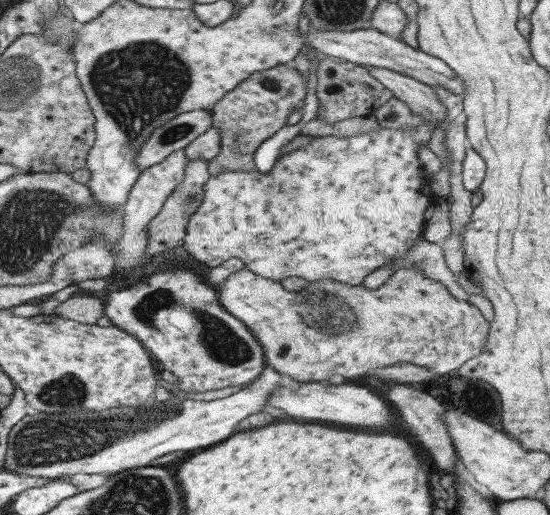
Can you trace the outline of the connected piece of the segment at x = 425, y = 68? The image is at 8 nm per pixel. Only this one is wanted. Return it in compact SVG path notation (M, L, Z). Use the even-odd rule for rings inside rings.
M310 26L305 36L302 38L307 38L310 47L314 51L322 52L328 57L341 58L355 65L388 69L430 87L439 85L454 95L460 95L461 97L463 95L463 81L458 79L452 73L452 69L448 69L442 60L423 51L412 49L402 40L380 33L374 28L364 27L352 31L322 31Z

